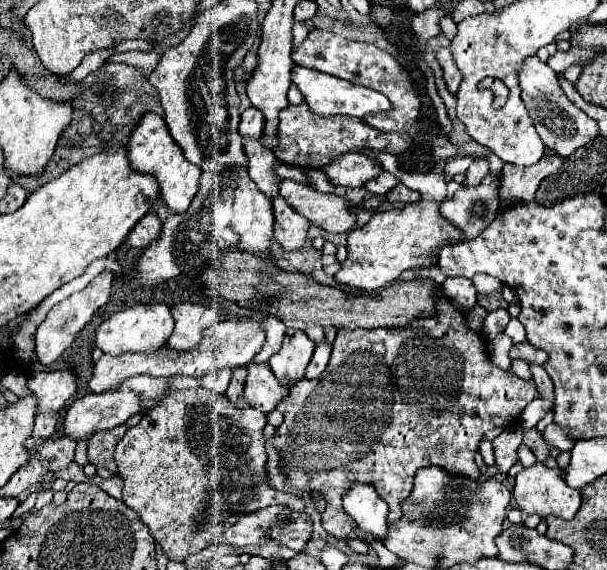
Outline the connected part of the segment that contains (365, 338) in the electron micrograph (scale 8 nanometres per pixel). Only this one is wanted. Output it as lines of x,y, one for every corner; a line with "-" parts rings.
442,301
440,305
436,305
436,313
434,315
420,317
420,319
412,321
408,327
404,327
400,331
412,331
412,329
414,331
422,331
422,335
390,335
388,329
338,329
336,339
332,343
332,357
330,357
328,369
316,381
310,381
308,385
306,385
306,379
300,379
300,385
294,385
290,389
288,397
282,399
280,405
278,405
278,411
284,415
284,423
276,429
274,447
278,449
278,453
282,457
282,467
284,467
286,479
298,491
320,491
324,495
326,511
324,511
324,517
322,517
322,527
336,539
346,539
356,529
356,523
352,521
352,517
342,507
344,491
350,489
350,485
354,481
368,483
368,485
372,485
376,489
380,499
384,499
388,503
388,523
392,525
392,523
396,523
404,515
402,503
408,499
408,495
410,495
410,491
414,487
414,477
416,477
418,469
436,465
436,467
448,471
450,475
460,475
460,477
468,477
468,479
476,481
480,477
480,469
476,465
474,455
478,451
478,443
480,443
482,435
492,431
492,429
496,429
496,427
500,427
500,429
502,427
514,427
518,423
524,407
534,397
538,397
534,381
524,381
524,379
516,377
510,371
502,371
500,367
496,367
490,361
490,357
486,353
486,341
482,339
480,333
472,331
466,325
464,315
458,309
454,309
450,301

